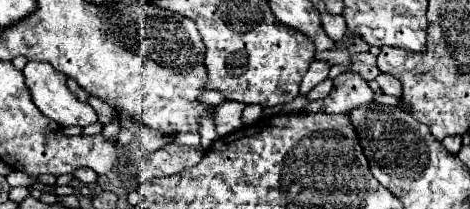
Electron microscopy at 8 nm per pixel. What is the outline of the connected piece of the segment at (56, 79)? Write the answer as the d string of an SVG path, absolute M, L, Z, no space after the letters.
M28 61L26 67L22 69L24 77L26 77L26 85L32 93L32 101L34 105L46 115L50 117L52 121L56 121L58 125L62 127L86 127L86 125L92 125L92 123L98 123L98 115L96 111L88 105L88 103L82 103L78 101L66 87L66 75L56 71L50 63L36 63L36 61Z

